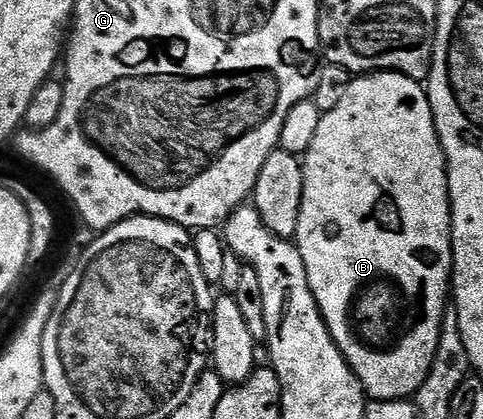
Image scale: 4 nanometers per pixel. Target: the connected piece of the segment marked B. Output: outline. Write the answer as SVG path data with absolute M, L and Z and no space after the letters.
M376 71L363 73L355 79L343 91L343 96L323 111L321 121L317 125L317 137L313 137L313 145L301 156L303 164L303 204L301 205L301 217L297 221L297 233L294 244L299 248L301 257L305 261L305 273L309 277L309 289L313 289L313 297L317 301L317 309L321 309L321 317L333 337L333 341L341 349L347 364L353 369L353 373L359 379L363 387L363 393L371 401L393 401L394 399L410 400L415 392L421 389L425 377L429 377L429 369L434 363L434 355L437 353L439 334L442 333L443 312L449 306L449 284L451 281L451 194L447 192L447 156L443 153L443 146L439 144L439 134L435 128L435 118L431 112L431 98L427 95L424 84L418 79L410 79L396 71Z

